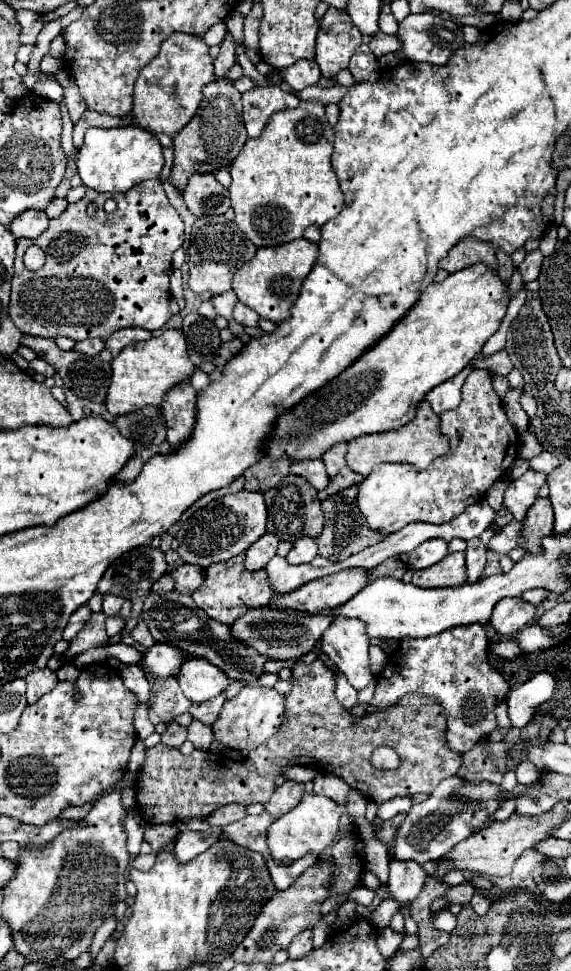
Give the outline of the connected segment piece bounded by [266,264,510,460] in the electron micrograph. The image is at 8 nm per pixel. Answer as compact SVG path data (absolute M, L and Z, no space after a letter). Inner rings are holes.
M474 264L470 268L450 274L444 282L430 284L422 292L420 300L412 306L412 310L390 330L388 336L384 336L376 344L376 348L372 346L346 372L316 390L312 396L304 398L296 408L280 416L272 436L266 442L266 456L274 460L320 458L334 444L348 442L364 434L396 430L408 424L416 416L416 406L420 400L424 400L426 392L456 376L482 352L484 342L500 328L500 322L506 316L508 302L508 284L500 282L498 272L494 268L488 268L486 264Z

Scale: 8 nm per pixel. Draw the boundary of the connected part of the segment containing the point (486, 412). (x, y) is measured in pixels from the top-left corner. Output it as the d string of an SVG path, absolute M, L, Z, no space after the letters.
M472 370L462 386L460 406L440 414L440 434L450 440L450 450L426 470L406 464L380 464L358 486L358 506L370 528L392 534L412 522L446 524L470 504L482 500L488 488L518 458L518 432L512 428L500 396L492 388L488 370Z

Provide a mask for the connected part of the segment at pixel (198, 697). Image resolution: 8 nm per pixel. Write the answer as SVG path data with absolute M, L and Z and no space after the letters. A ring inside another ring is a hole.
M188 658L176 672L176 680L182 688L182 692L192 702L204 702L214 696L218 696L222 690L228 688L230 678L202 658Z

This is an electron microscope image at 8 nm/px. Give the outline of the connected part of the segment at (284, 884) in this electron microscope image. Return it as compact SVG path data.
M308 854L308 856L292 862L290 866L286 866L286 864L274 862L270 856L266 856L268 870L270 870L270 876L272 876L274 884L276 884L276 890L286 890L286 888L290 888L290 884L294 884L294 880L304 872L304 868L314 866L316 860L318 860L318 856Z

